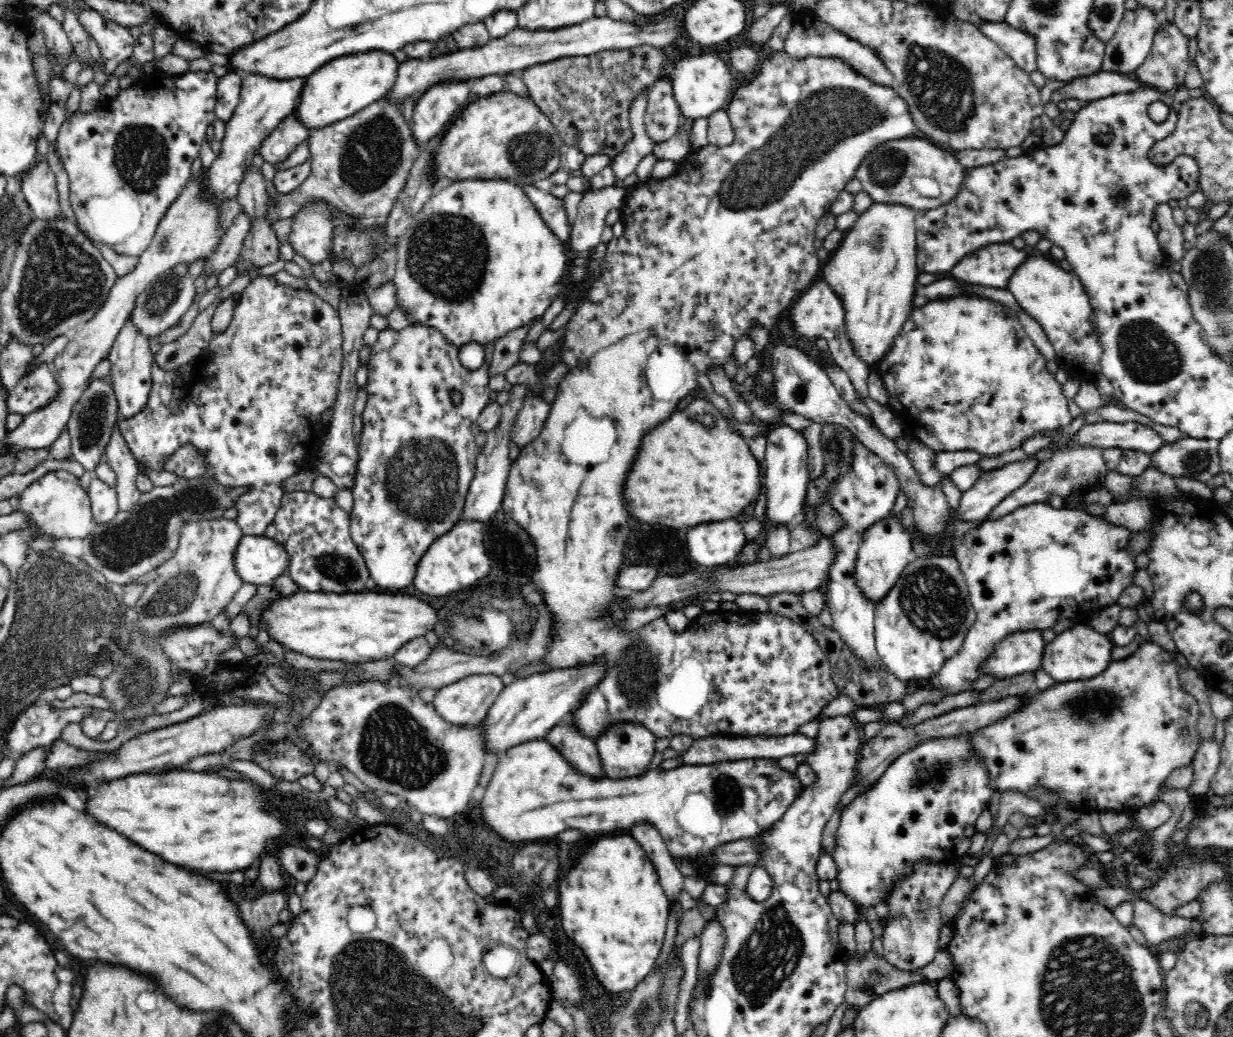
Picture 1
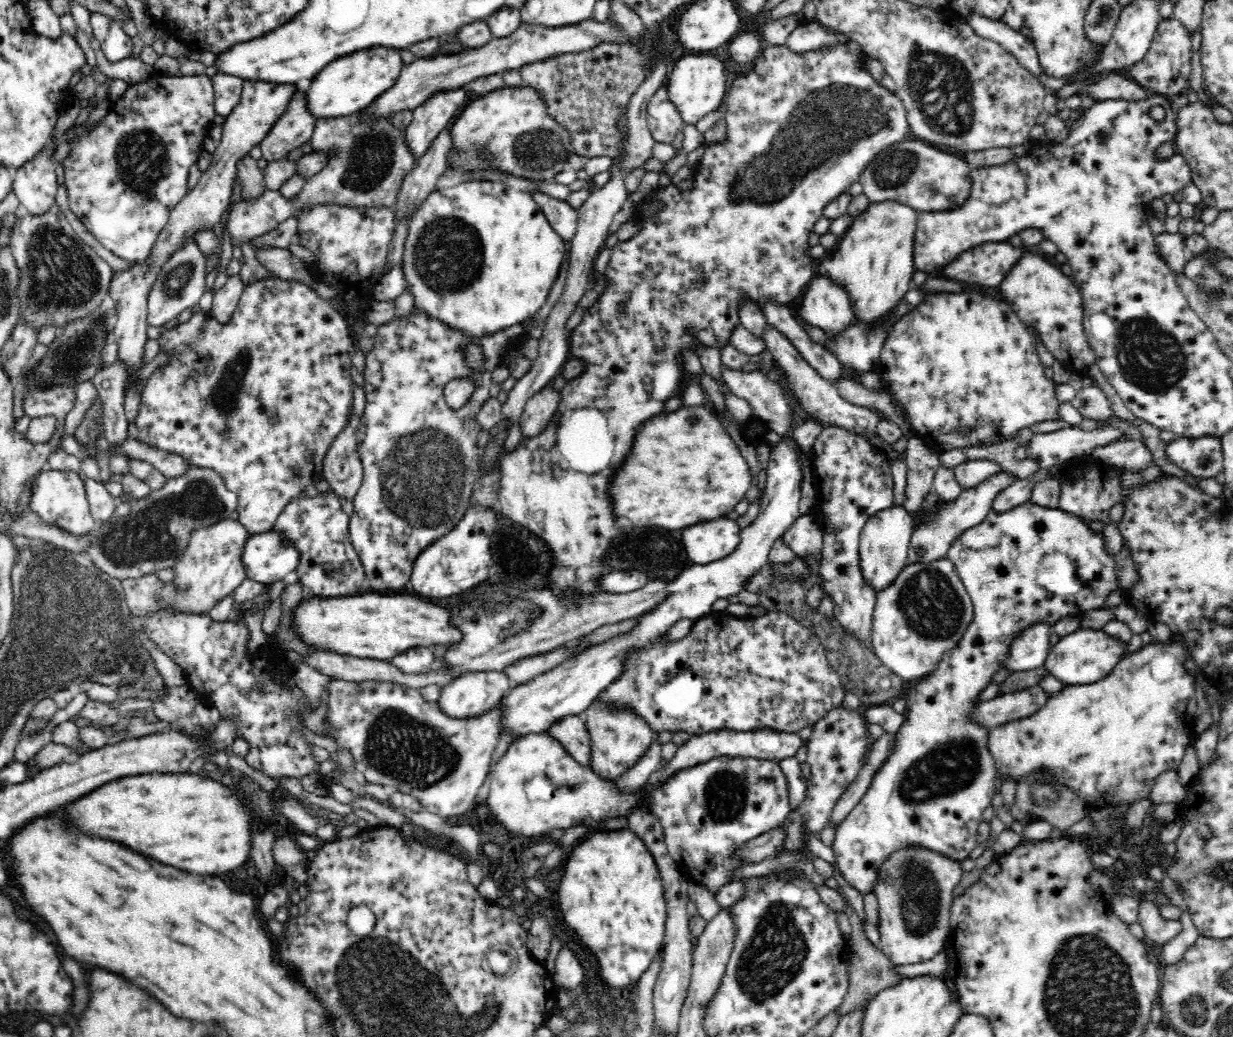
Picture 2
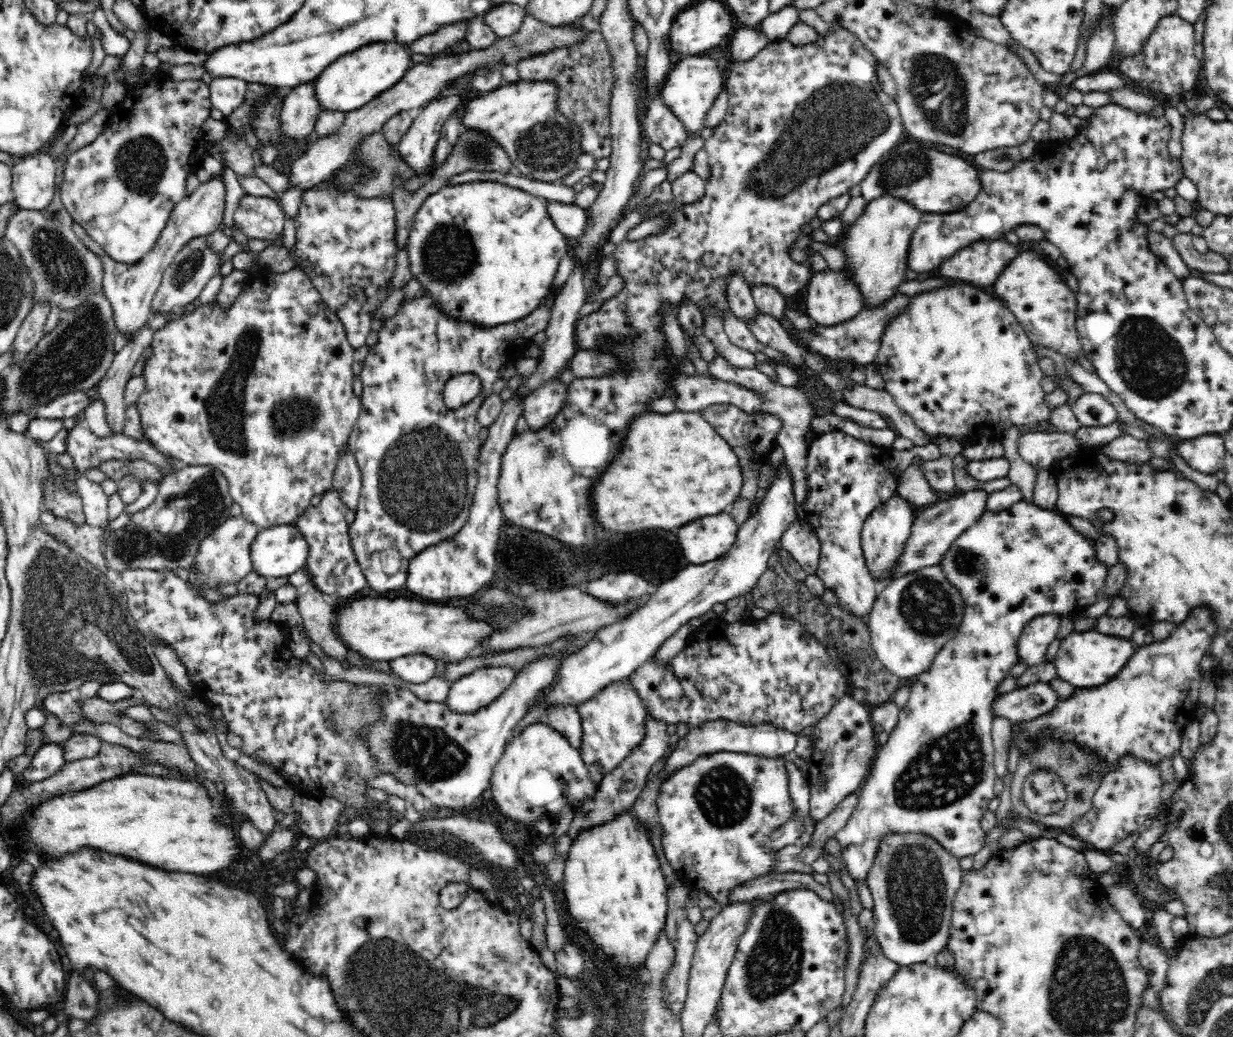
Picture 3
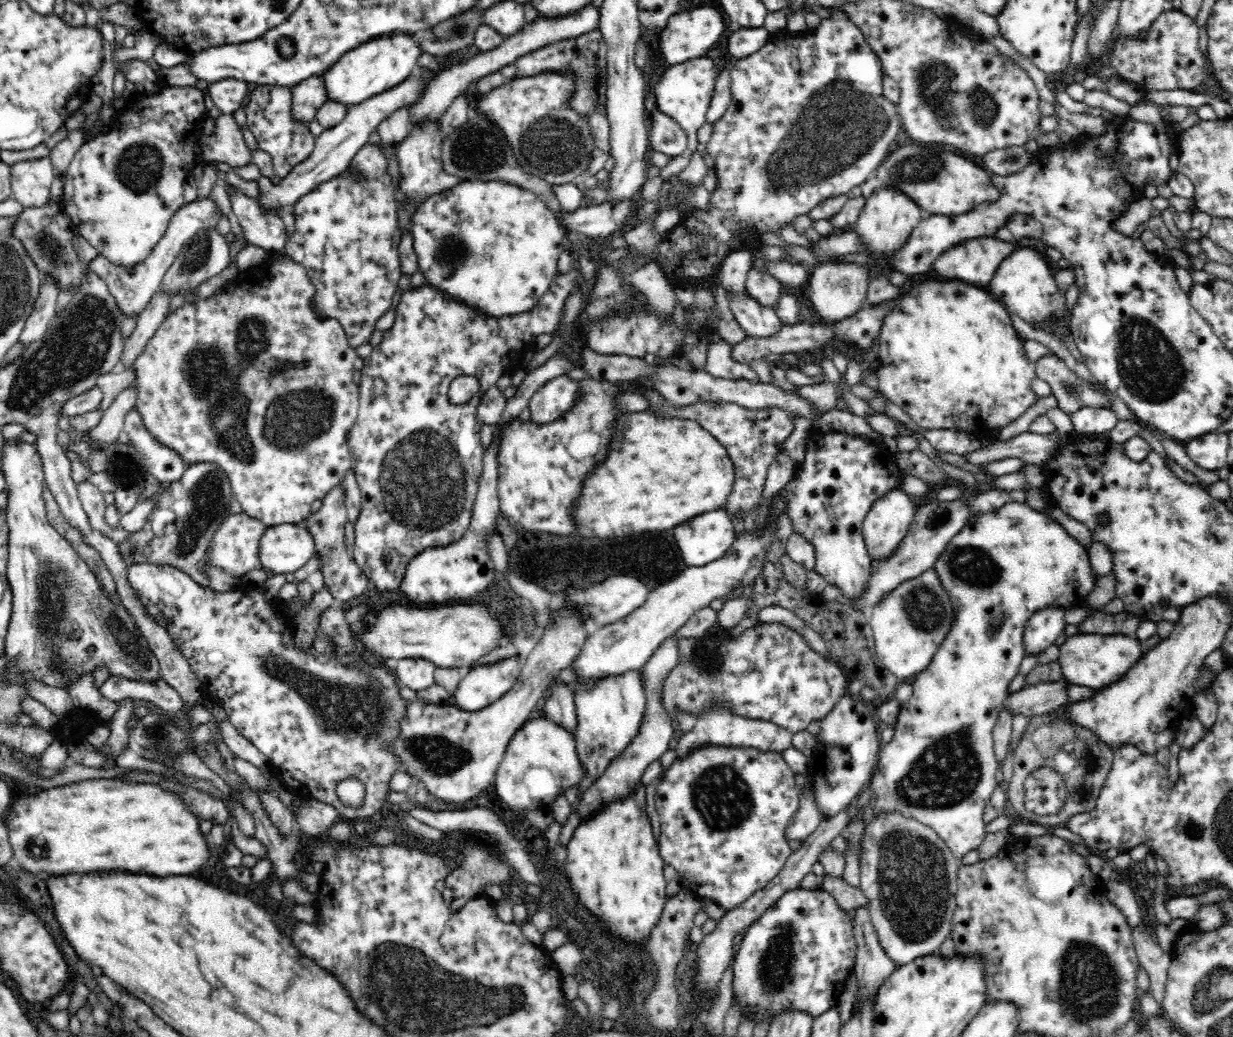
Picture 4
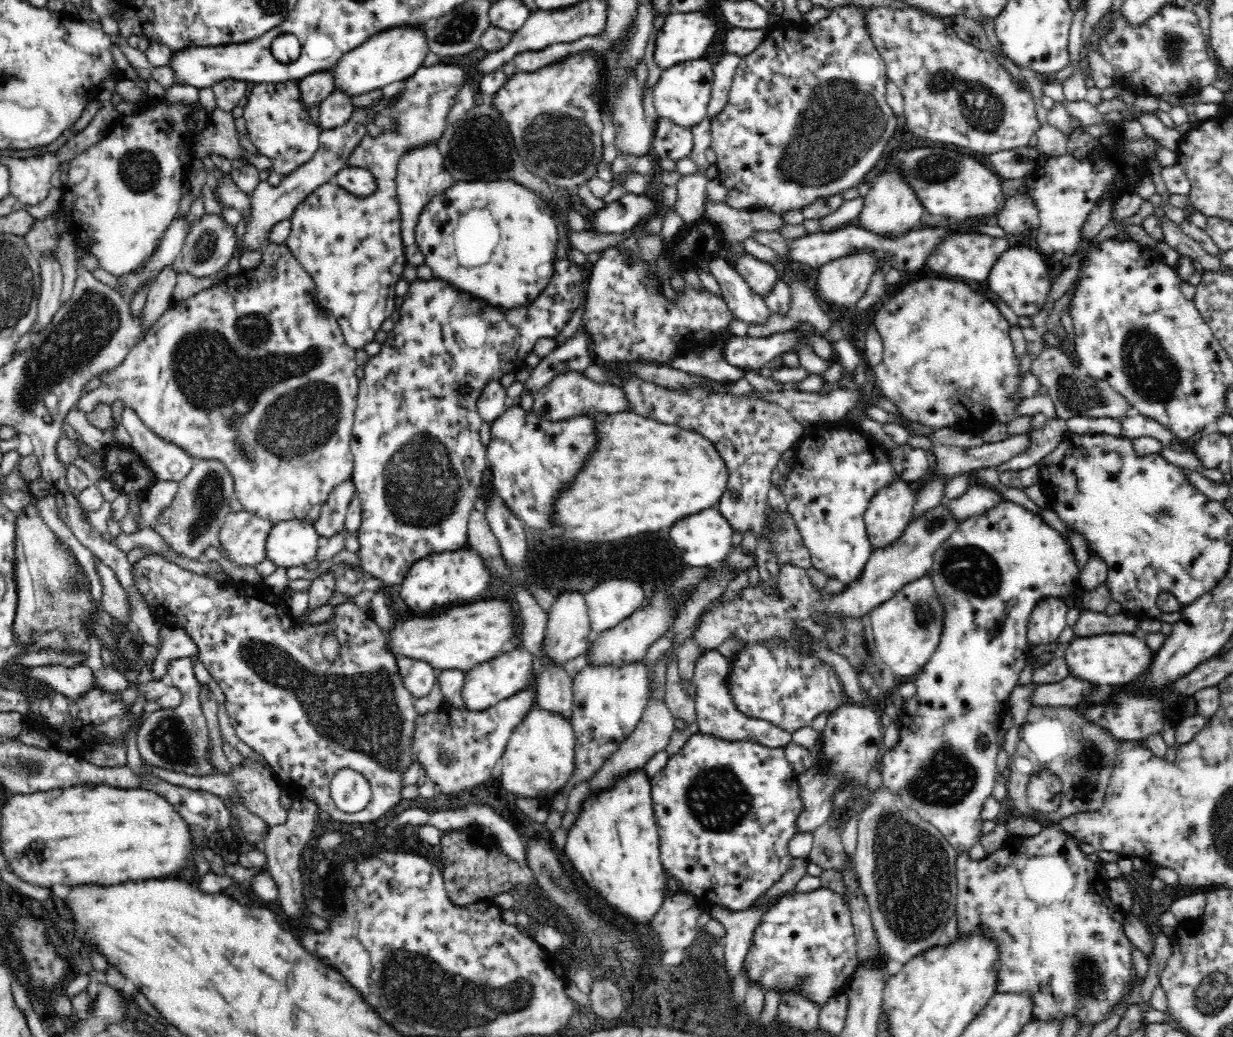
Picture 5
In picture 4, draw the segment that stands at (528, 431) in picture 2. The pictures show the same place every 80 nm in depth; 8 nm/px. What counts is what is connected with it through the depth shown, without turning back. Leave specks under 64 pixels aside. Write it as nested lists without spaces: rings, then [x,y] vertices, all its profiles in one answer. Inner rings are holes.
[[[561,375],[542,386],[529,401],[531,422],[548,425],[576,406],[582,400],[582,380]]]

